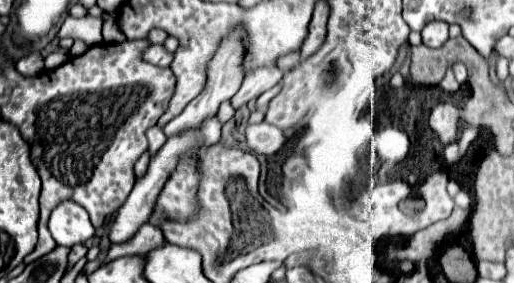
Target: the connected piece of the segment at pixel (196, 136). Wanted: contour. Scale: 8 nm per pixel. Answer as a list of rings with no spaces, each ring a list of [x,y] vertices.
[[[217,115],[205,119],[199,129],[185,131],[183,135],[177,135],[177,137],[169,137],[167,143],[157,151],[157,155],[149,159],[147,173],[145,173],[141,179],[137,179],[137,183],[135,183],[133,191],[129,193],[127,201],[125,201],[123,207],[117,211],[117,217],[115,217],[113,225],[111,225],[109,241],[111,241],[111,243],[125,243],[125,241],[129,241],[129,239],[139,231],[139,227],[149,221],[151,211],[155,209],[155,201],[157,201],[157,197],[159,197],[163,185],[167,183],[167,177],[171,177],[171,173],[175,171],[175,167],[177,167],[177,163],[179,163],[179,157],[181,157],[185,151],[193,149],[195,145],[213,145],[213,143],[219,141],[219,137],[221,137],[221,121],[217,119]]]

